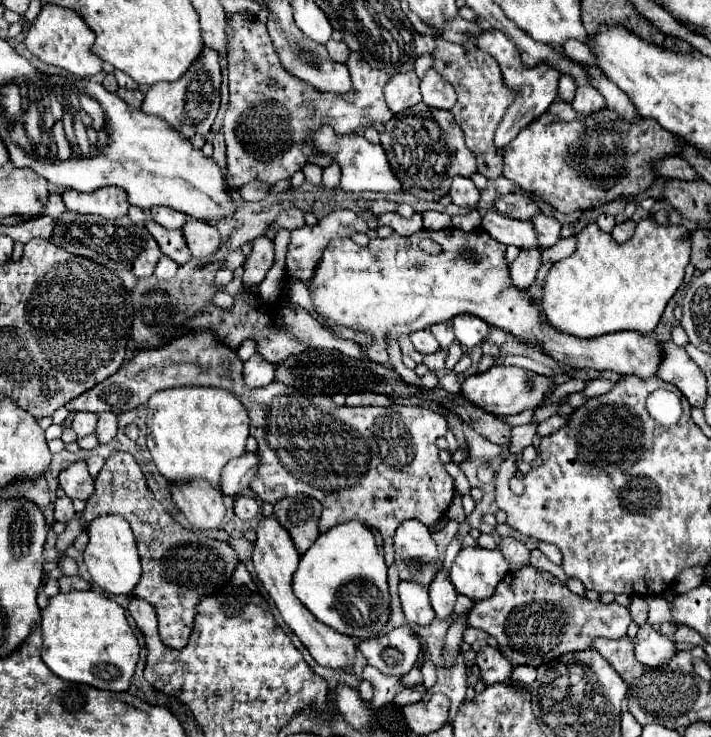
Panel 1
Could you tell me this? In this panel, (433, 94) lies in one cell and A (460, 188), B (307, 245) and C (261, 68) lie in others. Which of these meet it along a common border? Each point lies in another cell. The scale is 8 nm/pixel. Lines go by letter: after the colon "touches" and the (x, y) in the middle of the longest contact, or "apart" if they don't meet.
A: apart
B: apart
C: apart

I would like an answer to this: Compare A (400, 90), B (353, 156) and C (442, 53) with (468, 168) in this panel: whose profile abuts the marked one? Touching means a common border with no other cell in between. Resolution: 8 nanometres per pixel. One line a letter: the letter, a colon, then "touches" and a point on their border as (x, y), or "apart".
A: touches (408, 108)
B: touches (390, 166)
C: touches (464, 139)

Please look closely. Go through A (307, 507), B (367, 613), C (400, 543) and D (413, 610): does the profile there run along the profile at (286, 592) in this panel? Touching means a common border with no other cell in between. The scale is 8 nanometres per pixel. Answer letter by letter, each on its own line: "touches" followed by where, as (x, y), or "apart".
A: touches (287, 532)
B: touches (309, 610)
C: apart
D: apart

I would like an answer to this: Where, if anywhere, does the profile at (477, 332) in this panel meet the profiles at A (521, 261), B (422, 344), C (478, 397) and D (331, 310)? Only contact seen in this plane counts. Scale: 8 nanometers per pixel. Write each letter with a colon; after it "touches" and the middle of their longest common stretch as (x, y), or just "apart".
A: apart
B: apart
C: apart
D: touches (475, 316)

